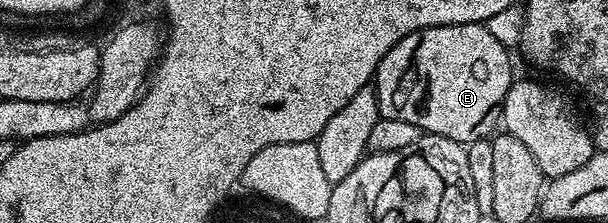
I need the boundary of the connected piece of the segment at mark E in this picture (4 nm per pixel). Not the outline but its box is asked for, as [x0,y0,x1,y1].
[374,23,514,146]

